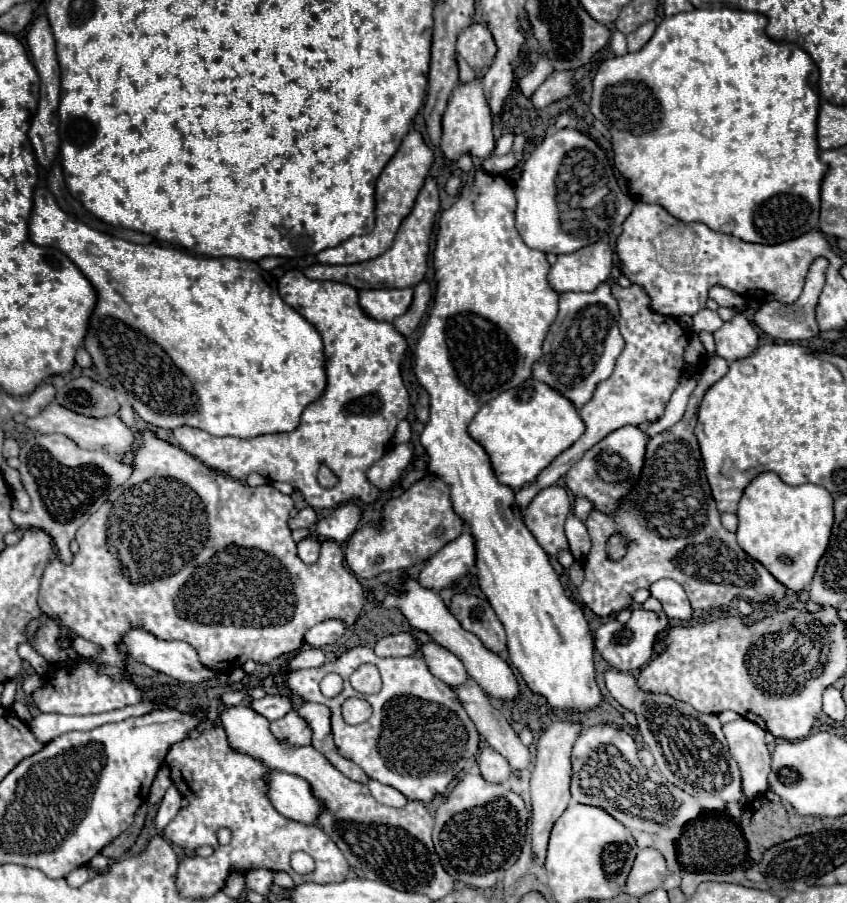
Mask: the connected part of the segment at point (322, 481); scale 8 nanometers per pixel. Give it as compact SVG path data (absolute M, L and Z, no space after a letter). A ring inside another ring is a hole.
M321 465L321 471L319 471L319 485L321 487L335 487L339 483L339 477L335 473L331 473L331 469L327 469L325 465Z

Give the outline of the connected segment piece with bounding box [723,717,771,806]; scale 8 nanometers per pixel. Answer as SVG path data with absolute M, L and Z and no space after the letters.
M741 717L723 725L723 733L727 737L731 757L741 769L743 797L740 802L746 806L769 787L767 777L771 771L771 755L765 745L765 731Z

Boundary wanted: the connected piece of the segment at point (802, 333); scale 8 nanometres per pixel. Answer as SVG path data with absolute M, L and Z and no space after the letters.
M817 257L811 267L809 267L809 273L807 273L807 281L805 281L805 289L799 297L797 303L793 305L783 305L779 301L769 301L769 303L763 303L759 307L759 311L755 311L751 315L751 323L761 327L767 335L771 335L773 339L781 339L781 341L803 341L803 339L811 339L819 333L819 327L817 323L813 321L813 305L817 305L817 297L825 285L825 271L827 271L827 259L823 257Z

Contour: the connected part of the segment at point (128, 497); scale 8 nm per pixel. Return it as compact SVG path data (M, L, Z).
M145 431L141 433L141 447L135 449L135 471L129 477L125 485L115 489L109 499L79 527L77 531L77 543L79 543L79 553L75 555L71 565L63 565L57 557L47 565L43 579L41 579L41 589L39 589L39 607L45 615L57 615L61 627L63 627L63 645L71 645L73 635L79 635L87 641L93 641L101 647L101 653L95 657L95 661L103 661L103 665L119 665L119 669L127 669L127 653L121 651L123 645L123 633L127 629L147 629L147 633L155 633L155 637L171 641L171 639L181 639L187 641L189 645L195 647L199 653L201 663L207 663L211 669L227 673L241 667L247 659L253 659L255 663L269 663L281 655L289 655L297 651L303 643L303 635L307 629L313 625L325 621L325 619L339 619L347 627L355 623L355 619L361 613L361 607L365 603L365 593L359 581L351 571L343 567L343 551L335 541L329 541L329 549L321 549L321 555L315 565L305 565L297 557L297 545L291 539L291 531L287 527L289 513L293 509L293 499L289 495L283 495L277 491L271 483L265 483L261 487L249 487L243 485L241 481L235 481L227 475L221 475L209 467L205 467L199 459L191 457L187 451L169 445L161 439L157 439L153 433Z

